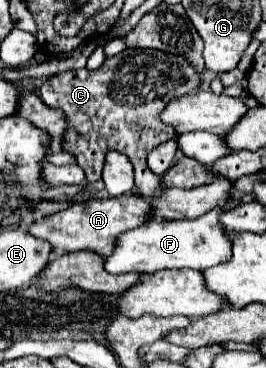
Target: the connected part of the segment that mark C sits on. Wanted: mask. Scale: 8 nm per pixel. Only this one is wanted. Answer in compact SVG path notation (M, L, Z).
M123 50L93 72L83 68L55 74L41 86L41 100L67 114L69 128L63 150L77 156L77 164L85 170L87 182L101 178L105 154L117 150L131 160L139 194L151 198L163 194L167 188L163 186L163 176L147 168L147 154L175 134L171 126L159 122L159 114L171 98L191 94L199 84L201 74L183 56L159 50Z

